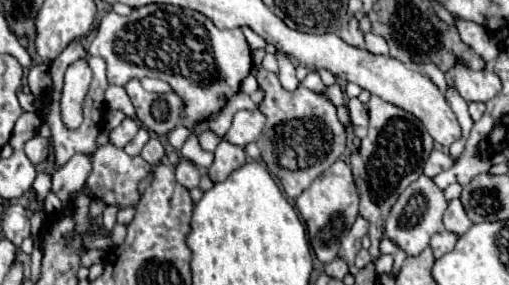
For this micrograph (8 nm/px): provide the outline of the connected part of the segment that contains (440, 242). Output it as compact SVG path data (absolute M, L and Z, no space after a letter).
M441 232L441 234L435 234L433 238L431 238L431 248L433 248L433 256L435 258L441 258L443 254L447 254L447 252L451 252L453 248L455 248L455 242L457 242L457 236L455 234L451 234L451 232Z

